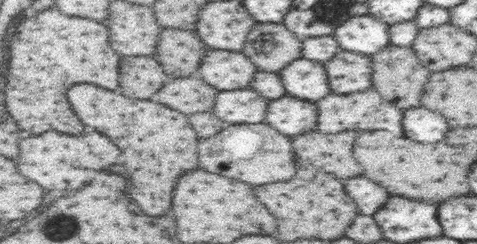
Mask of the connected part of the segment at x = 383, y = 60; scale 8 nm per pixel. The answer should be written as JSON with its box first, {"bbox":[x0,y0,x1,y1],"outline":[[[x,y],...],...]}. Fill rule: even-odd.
{"bbox":[373,46,429,100],"outline":[[[387,46],[373,58],[373,86],[389,100],[421,98],[429,70],[421,66],[411,48]]]}

